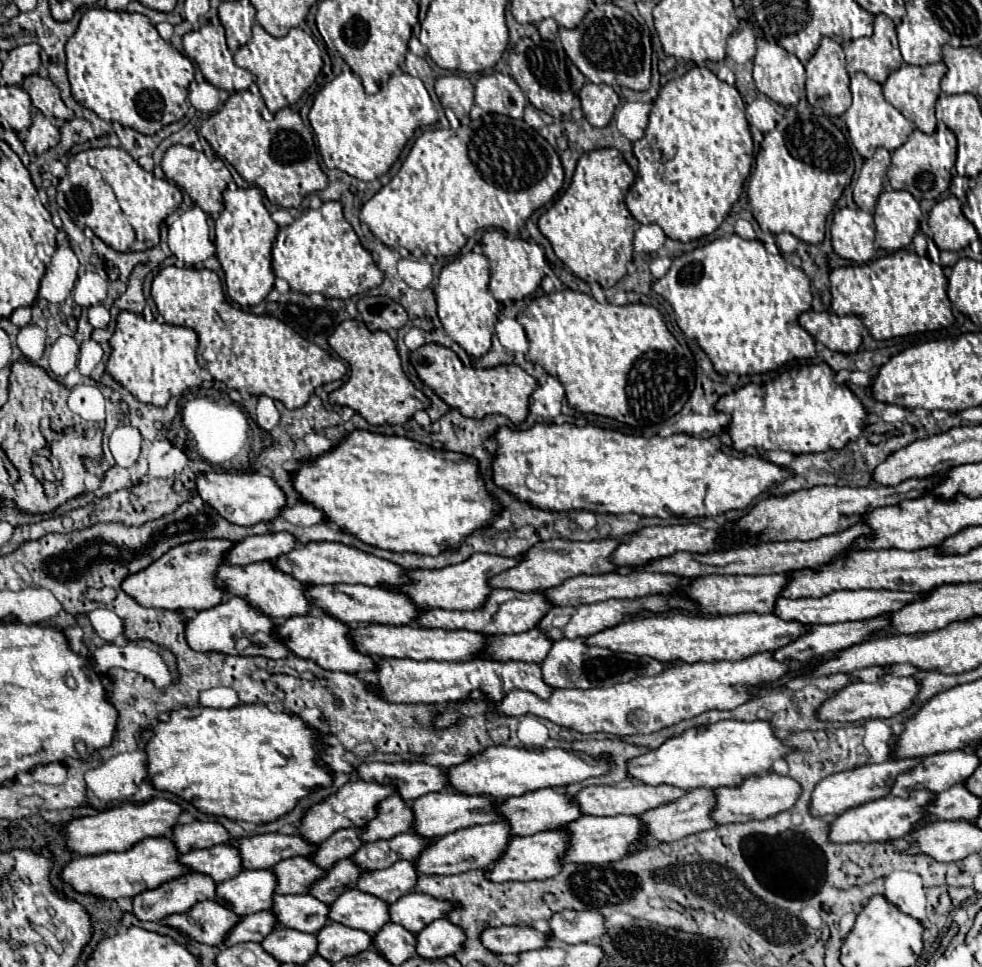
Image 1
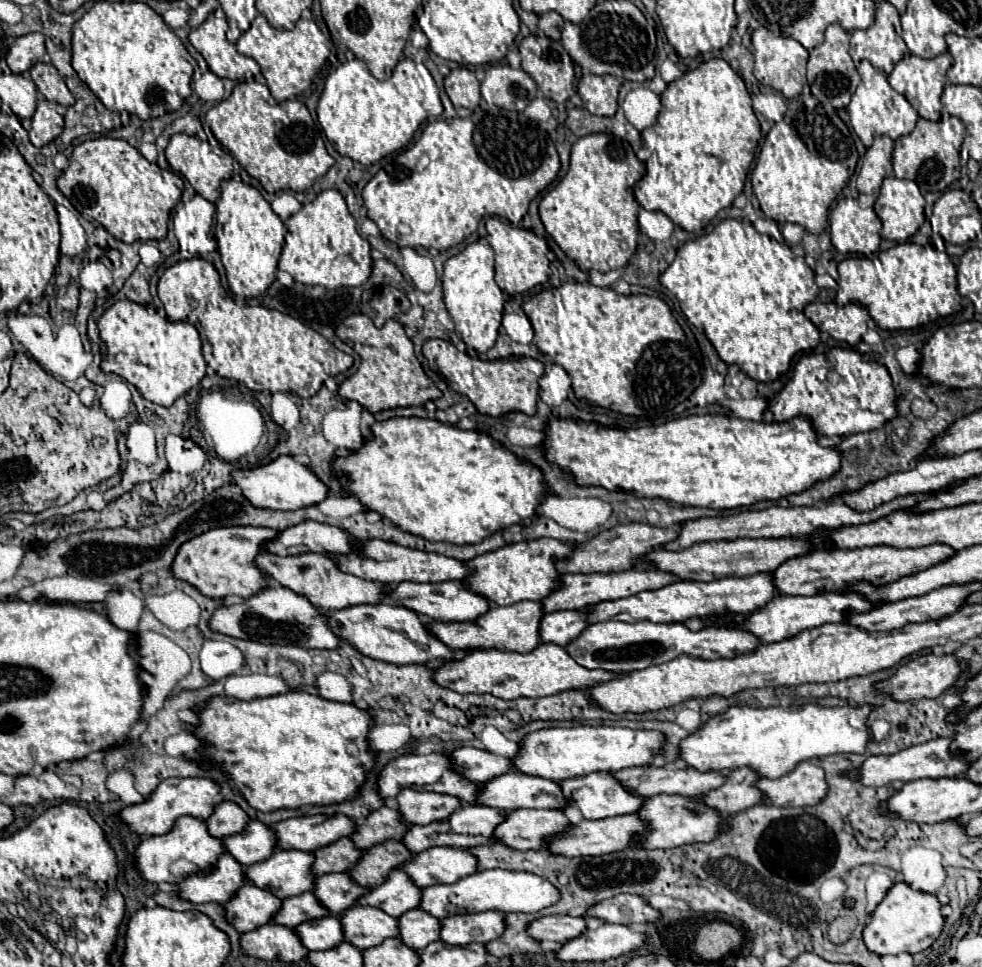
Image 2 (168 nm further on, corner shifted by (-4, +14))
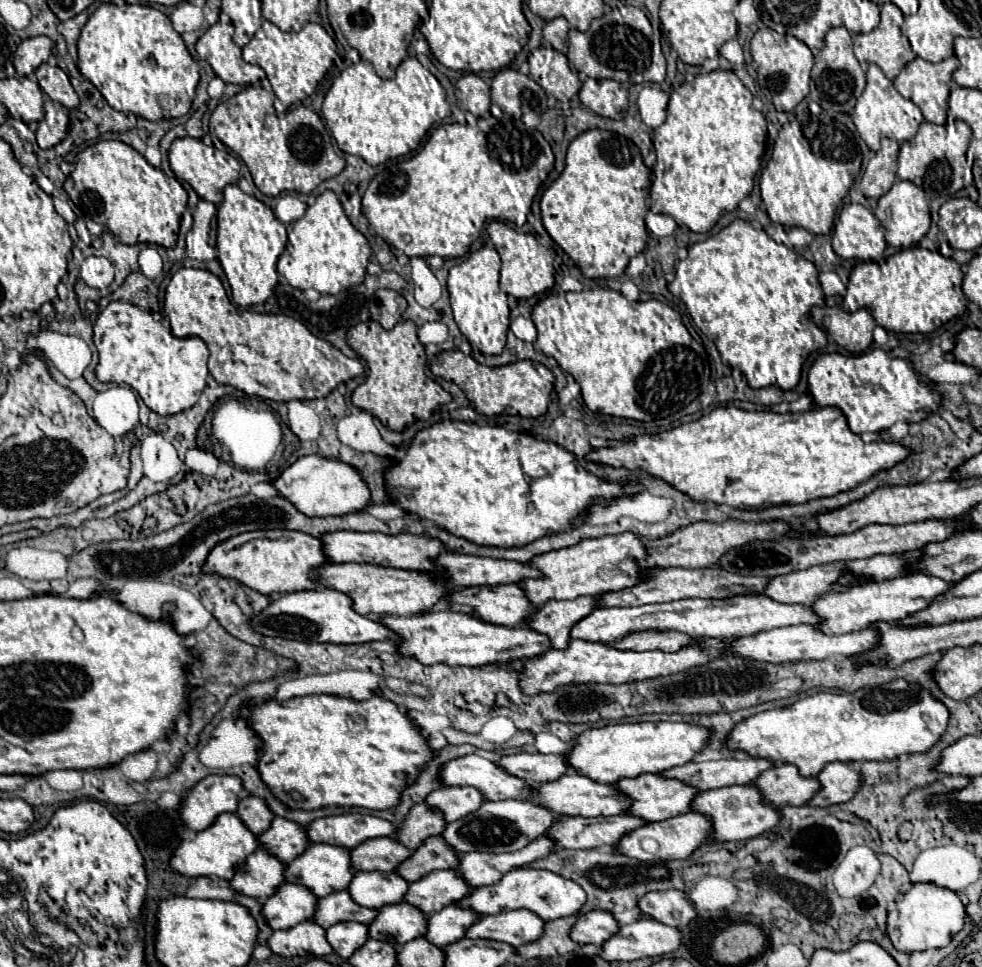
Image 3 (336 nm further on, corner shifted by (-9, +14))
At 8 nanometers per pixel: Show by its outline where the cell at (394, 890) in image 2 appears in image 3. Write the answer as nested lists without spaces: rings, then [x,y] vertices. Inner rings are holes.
[[[455,870],[429,872],[423,880],[415,880],[407,888],[403,902],[415,904],[425,914],[439,912],[443,906],[449,906],[471,892],[471,886],[465,884]]]

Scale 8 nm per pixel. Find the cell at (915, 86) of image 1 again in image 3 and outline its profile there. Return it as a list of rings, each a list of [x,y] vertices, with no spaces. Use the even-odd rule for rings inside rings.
[[[956,56],[947,58],[943,62],[927,62],[923,58],[915,58],[911,60],[903,70],[901,74],[893,80],[895,88],[901,92],[901,96],[913,100],[927,122],[933,122],[933,124],[943,124],[945,122],[945,116],[947,116],[947,100],[949,100],[949,93],[952,85],[953,70],[959,67],[959,60]]]

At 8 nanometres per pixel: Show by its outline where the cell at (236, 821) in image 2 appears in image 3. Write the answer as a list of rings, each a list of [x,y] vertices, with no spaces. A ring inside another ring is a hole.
[[[249,796],[245,800],[239,800],[239,808],[235,812],[243,824],[247,824],[247,828],[251,828],[251,832],[259,834],[263,830],[269,828],[271,820],[273,820],[273,814],[271,810],[267,808],[265,800],[261,798],[255,798],[255,796]]]

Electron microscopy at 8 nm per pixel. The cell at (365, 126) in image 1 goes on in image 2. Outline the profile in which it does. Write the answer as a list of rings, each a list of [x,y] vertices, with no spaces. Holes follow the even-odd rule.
[[[358,58],[338,66],[328,76],[316,108],[318,122],[338,154],[364,166],[404,148],[424,120],[438,118],[442,112],[438,88],[428,68],[410,58],[402,58],[396,64],[394,74],[384,82],[376,80],[368,66]]]

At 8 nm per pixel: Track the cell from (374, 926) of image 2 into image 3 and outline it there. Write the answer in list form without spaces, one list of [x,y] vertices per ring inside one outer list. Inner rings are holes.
[[[387,904],[369,924],[369,938],[387,940],[397,948],[425,934],[427,916],[411,904]]]

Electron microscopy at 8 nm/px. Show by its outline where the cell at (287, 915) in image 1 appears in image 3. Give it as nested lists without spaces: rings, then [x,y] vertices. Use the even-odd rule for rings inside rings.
[[[357,872],[347,892],[365,908],[381,908],[385,904],[399,904],[407,892],[407,882],[393,872]]]

